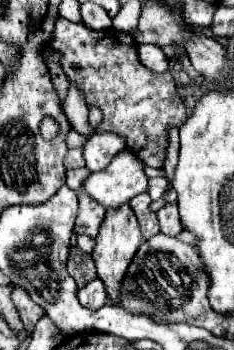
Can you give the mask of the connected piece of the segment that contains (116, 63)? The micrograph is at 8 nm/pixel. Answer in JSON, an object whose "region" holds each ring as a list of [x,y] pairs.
{"region":[[[62,18],[56,22],[52,48],[64,54],[64,74],[82,88],[88,106],[102,108],[104,118],[100,128],[110,128],[110,132],[124,136],[128,140],[126,148],[138,152],[144,164],[162,168],[166,156],[166,128],[180,128],[188,118],[172,74],[148,70],[138,60],[134,38],[116,28],[96,32]]]}

